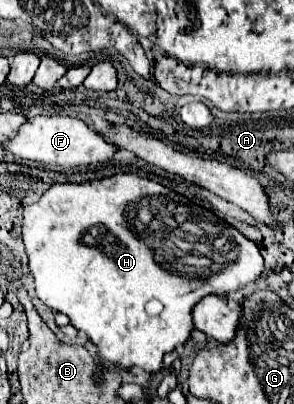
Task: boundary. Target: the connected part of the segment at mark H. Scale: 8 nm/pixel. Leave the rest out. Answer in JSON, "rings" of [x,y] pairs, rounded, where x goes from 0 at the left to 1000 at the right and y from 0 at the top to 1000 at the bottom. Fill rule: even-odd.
{"rings":[[[398,428],[378,438],[344,438],[344,443],[316,443],[316,448],[282,448],[282,453],[187,453],[173,468],[160,468],[146,478],[146,488],[112,502],[92,507],[78,517],[78,601],[85,601],[85,621],[99,636],[99,671],[112,681],[119,696],[119,720],[126,735],[180,770],[221,775],[241,795],[241,804],[255,814],[276,814],[303,829],[303,844],[330,859],[330,879],[344,894],[357,894],[371,908],[412,908],[412,913],[446,913],[446,908],[480,908],[500,923],[534,923],[554,913],[554,879],[588,869],[588,859],[622,854],[656,814],[656,790],[650,790],[650,760],[663,760],[663,750],[677,740],[690,740],[697,730],[765,730],[779,720],[799,720],[867,691],[881,691],[888,671],[895,671],[895,636],[874,616],[874,606],[861,597],[847,597],[840,587],[827,587],[806,567],[793,567],[786,557],[772,557],[765,547],[752,547],[731,527],[656,507],[656,498],[643,498],[636,488],[588,478],[588,468],[541,458],[527,448],[507,443],[480,443],[459,428]],[[724,601],[765,601],[752,606],[752,616],[738,626],[738,651],[731,656],[731,636],[724,636]],[[779,621],[799,621],[799,641],[779,636]]]}

